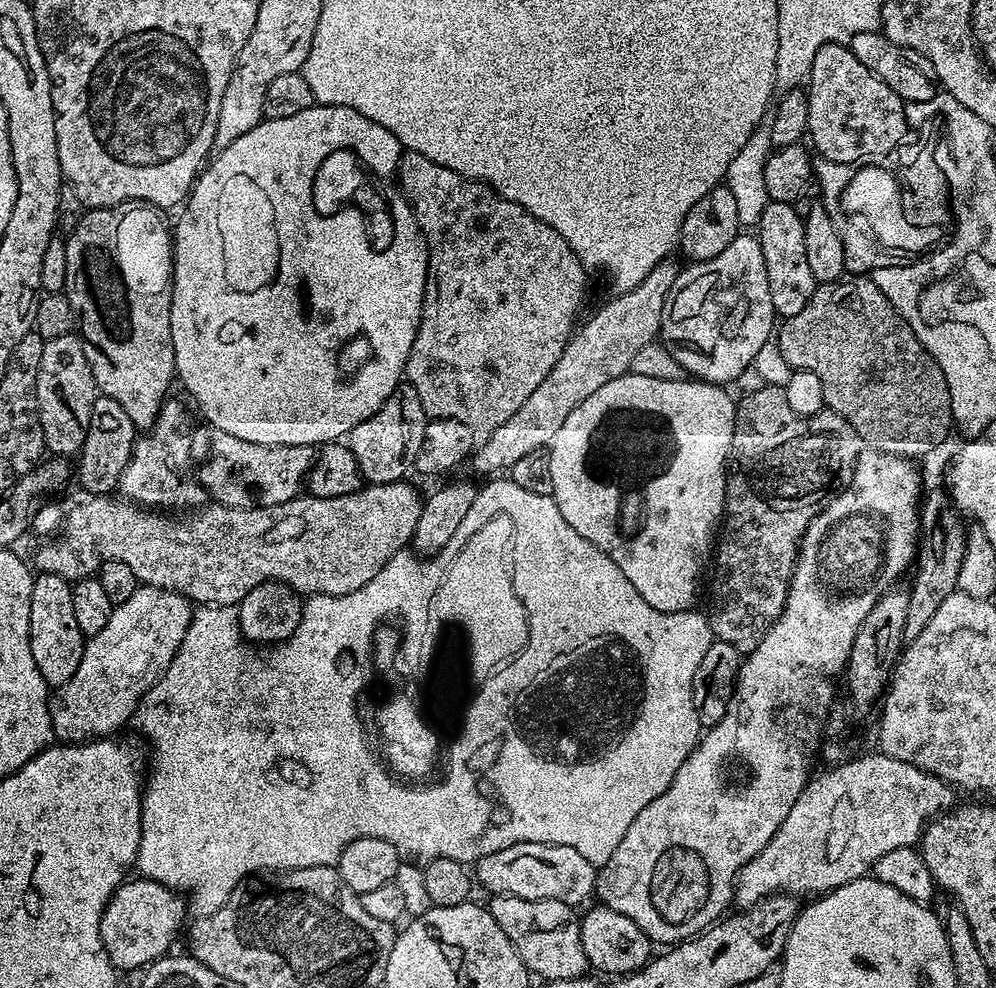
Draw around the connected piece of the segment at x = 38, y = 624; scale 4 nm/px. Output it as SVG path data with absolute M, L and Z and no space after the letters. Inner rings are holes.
M54 574L37 575L30 590L30 654L34 654L34 666L38 666L38 674L42 674L49 689L61 688L74 678L85 643L86 637L78 630L74 615L72 584Z

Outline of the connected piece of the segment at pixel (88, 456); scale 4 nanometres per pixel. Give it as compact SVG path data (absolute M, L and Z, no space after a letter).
M97 395L92 413L90 426L86 430L86 442L80 447L80 484L88 494L108 494L119 485L122 470L132 457L132 448L138 439L138 429L130 422L130 414L114 402L114 398Z

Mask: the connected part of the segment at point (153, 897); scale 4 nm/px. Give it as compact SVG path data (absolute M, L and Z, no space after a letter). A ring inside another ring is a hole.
M129 879L116 889L100 923L102 946L117 970L147 969L149 964L169 955L171 948L168 947L175 942L180 927L181 932L185 927L186 900L181 893L153 880L135 879Z

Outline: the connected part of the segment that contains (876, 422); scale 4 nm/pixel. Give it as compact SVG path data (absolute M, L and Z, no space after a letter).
M849 275L828 284L817 284L806 307L799 314L787 317L775 336L782 358L793 370L818 374L825 405L846 418L869 449L917 458L934 451L947 438L948 431L953 431L950 386L946 386L938 362L930 358L914 330L910 330L886 294L867 275Z

